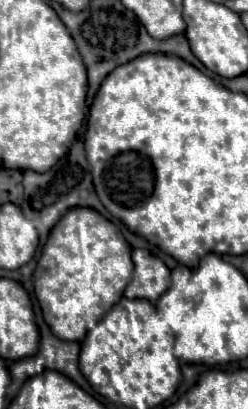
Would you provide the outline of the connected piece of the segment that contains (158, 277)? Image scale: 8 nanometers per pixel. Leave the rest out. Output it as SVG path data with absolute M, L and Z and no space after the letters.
M132 250L134 274L124 292L126 298L144 298L152 304L166 292L170 284L170 270L148 250Z

